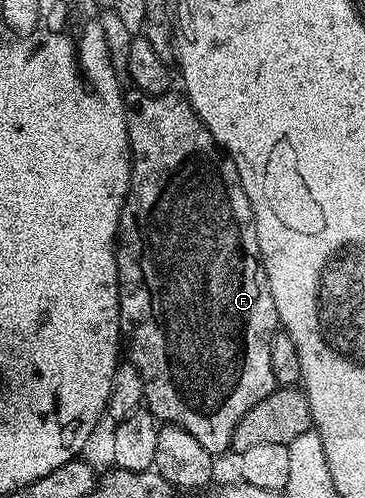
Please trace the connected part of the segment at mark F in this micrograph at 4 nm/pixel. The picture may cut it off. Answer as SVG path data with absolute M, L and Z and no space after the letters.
M131 89L123 96L127 144L131 147L131 187L127 191L127 200L123 203L123 212L119 218L115 248L115 264L119 270L119 334L126 358L137 369L137 373L141 373L146 410L164 424L185 429L185 433L193 433L193 438L200 443L201 449L208 451L212 457L219 457L222 451L231 451L233 433L241 417L245 417L245 413L249 413L249 409L253 409L257 401L269 397L276 390L273 365L269 365L269 345L279 327L279 318L273 297L267 288L263 260L259 258L255 215L251 211L249 197L245 197L237 165L216 143L213 133L209 133L186 98L182 94L175 94L147 95L143 91Z

